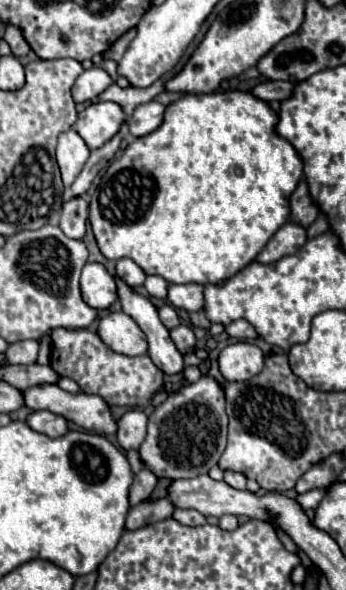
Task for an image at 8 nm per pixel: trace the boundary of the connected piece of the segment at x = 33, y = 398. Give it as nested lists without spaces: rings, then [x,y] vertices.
[[[38,384],[22,390],[22,396],[30,410],[50,410],[104,436],[112,436],[116,432],[116,422],[110,408],[104,400],[100,400],[100,396],[88,396],[84,392],[70,394],[58,384]]]

